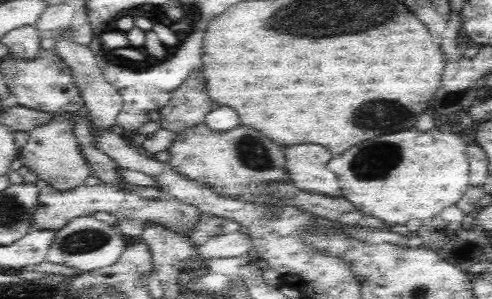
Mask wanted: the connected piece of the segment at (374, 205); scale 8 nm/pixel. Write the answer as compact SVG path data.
M438 127L426 134L417 129L398 131L350 147L333 156L327 168L338 178L342 197L364 215L389 225L406 225L410 219L424 222L458 203L466 193L469 186L469 142L468 137L443 132Z

